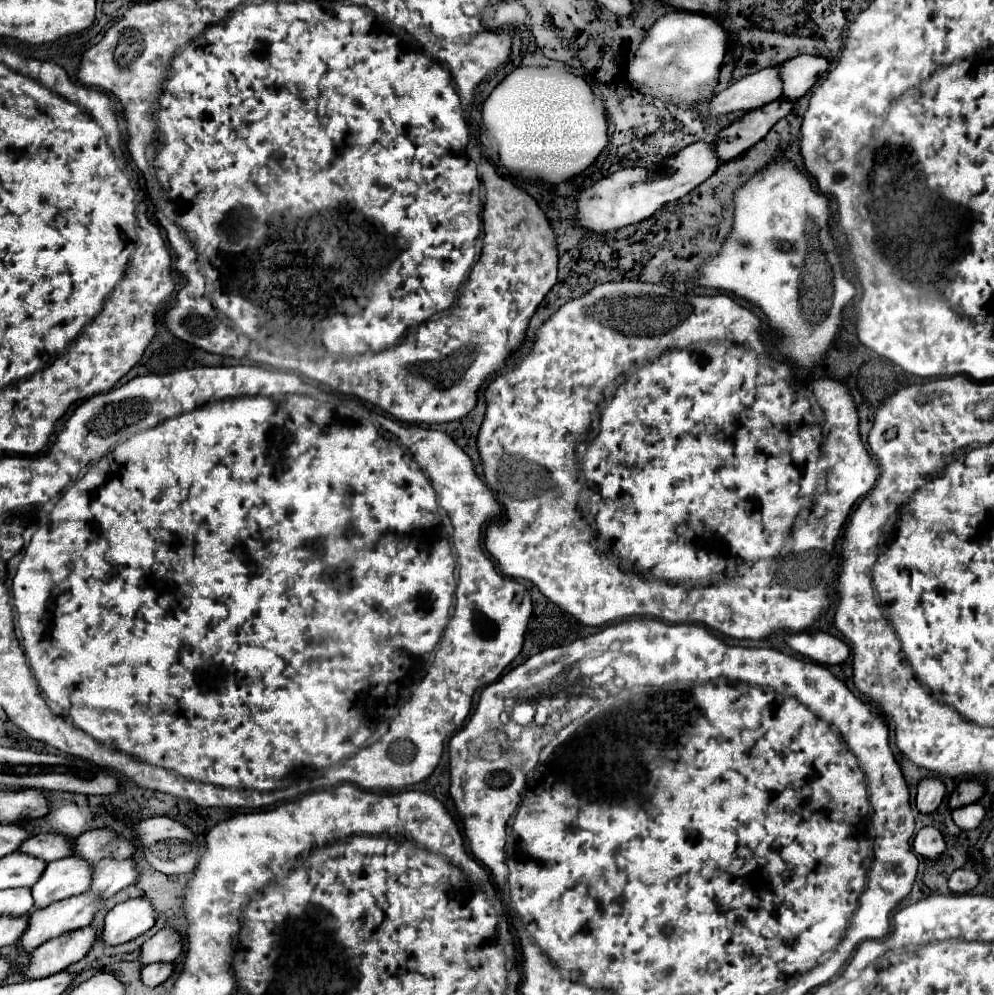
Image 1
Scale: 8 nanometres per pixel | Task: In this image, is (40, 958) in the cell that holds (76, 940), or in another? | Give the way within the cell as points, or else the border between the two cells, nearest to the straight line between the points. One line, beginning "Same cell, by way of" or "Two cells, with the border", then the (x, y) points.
Same cell, by way of (59, 961)

